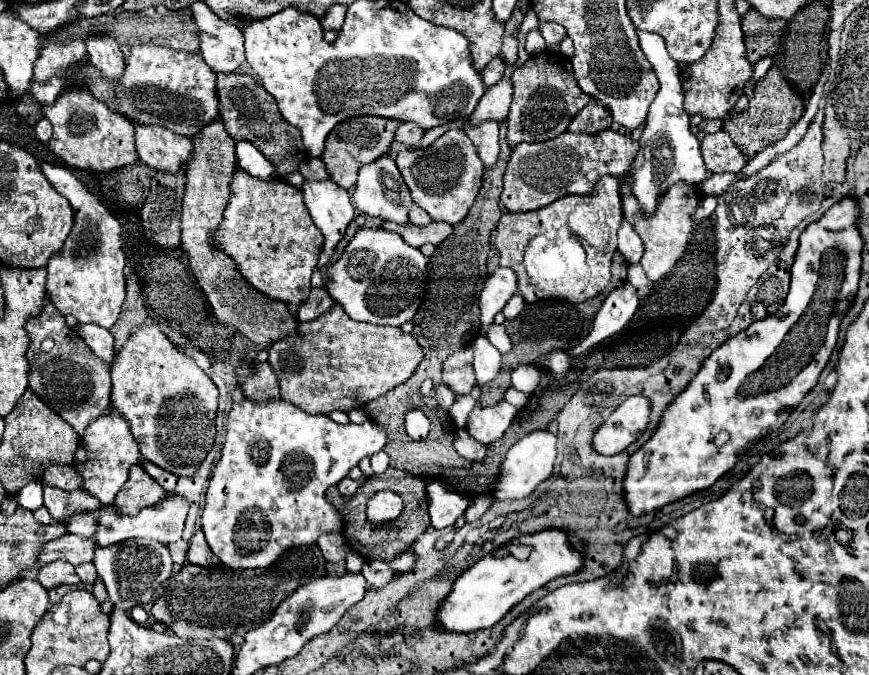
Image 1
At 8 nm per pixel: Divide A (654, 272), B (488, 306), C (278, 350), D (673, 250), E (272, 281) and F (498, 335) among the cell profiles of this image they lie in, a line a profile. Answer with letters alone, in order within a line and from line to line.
A D
B
C
E
F

